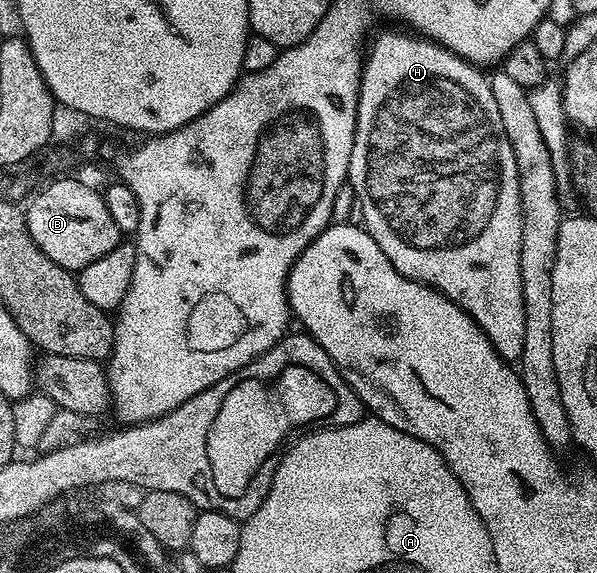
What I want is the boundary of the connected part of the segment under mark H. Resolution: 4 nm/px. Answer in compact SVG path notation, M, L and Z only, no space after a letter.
M413 31L401 32L405 33L379 34L374 39L373 46L371 41L364 54L347 184L353 191L359 213L361 209L360 220L363 222L363 228L369 232L371 239L375 239L375 243L379 243L383 255L391 259L395 271L399 271L407 279L438 289L464 313L471 315L471 319L487 335L487 339L504 361L520 362L523 351L523 275L519 271L519 259L525 224L521 214L520 179L515 154L511 149L507 131L503 129L502 116L499 115L498 104L495 103L489 86L489 77L478 66L465 61L451 50L444 49L428 37L422 37Z

